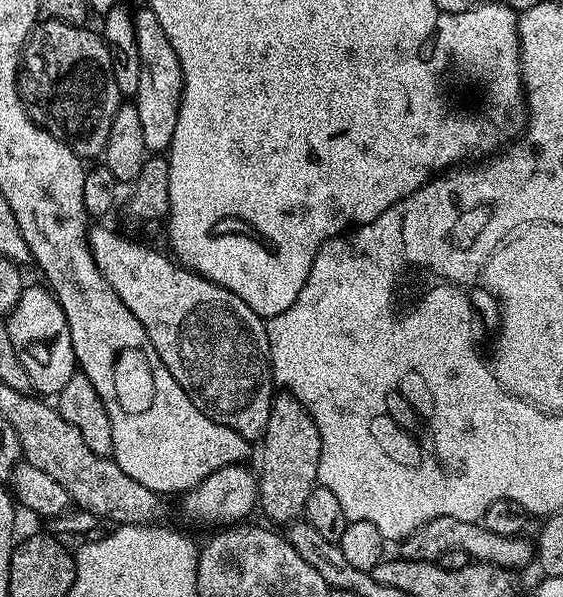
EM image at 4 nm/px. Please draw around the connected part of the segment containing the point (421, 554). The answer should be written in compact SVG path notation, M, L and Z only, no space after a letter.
M438 517L429 523L425 523L420 529L414 529L412 533L404 537L398 546L398 556L405 561L433 561L438 562L439 556L445 551L460 549L465 551L476 562L488 565L499 565L502 569L520 571L533 561L533 545L523 537L511 537L510 532L494 533L486 524L478 521L462 521L461 519L449 519Z

